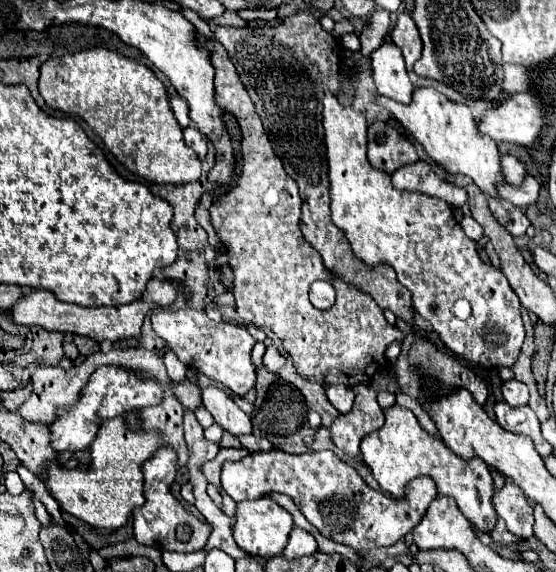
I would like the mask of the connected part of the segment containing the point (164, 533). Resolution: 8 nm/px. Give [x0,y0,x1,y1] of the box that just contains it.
[133,447,191,551]

